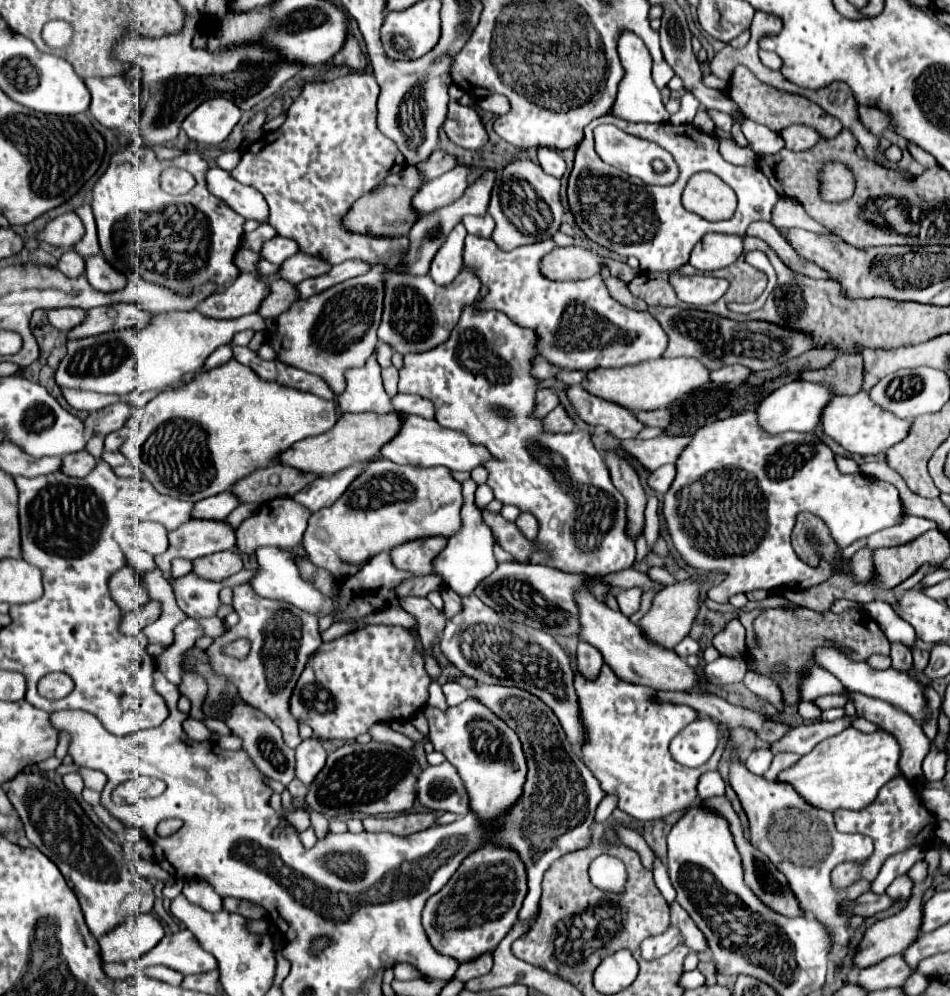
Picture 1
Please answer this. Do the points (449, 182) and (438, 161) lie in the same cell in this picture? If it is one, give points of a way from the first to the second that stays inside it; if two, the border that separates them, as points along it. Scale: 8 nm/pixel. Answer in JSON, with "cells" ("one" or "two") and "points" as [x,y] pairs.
{"cells":"two","points":[[425,182],[431,181],[436,177],[441,177],[444,173],[451,171],[452,169],[454,169],[454,167],[456,167],[456,165],[459,164]]}

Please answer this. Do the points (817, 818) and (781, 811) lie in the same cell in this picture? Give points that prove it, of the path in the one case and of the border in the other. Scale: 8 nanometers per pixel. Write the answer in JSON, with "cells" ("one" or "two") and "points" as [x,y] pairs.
{"cells":"one","points":[[799,817]]}

